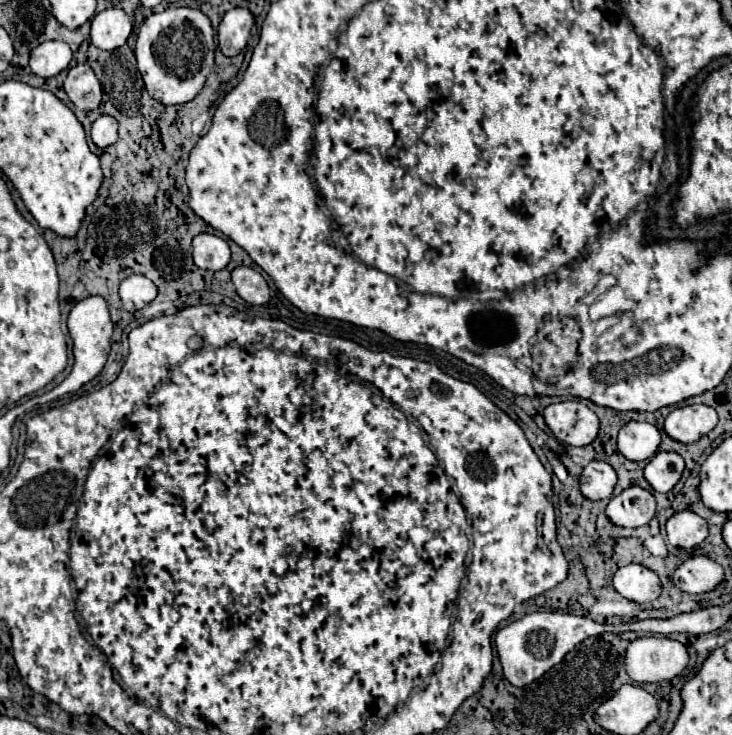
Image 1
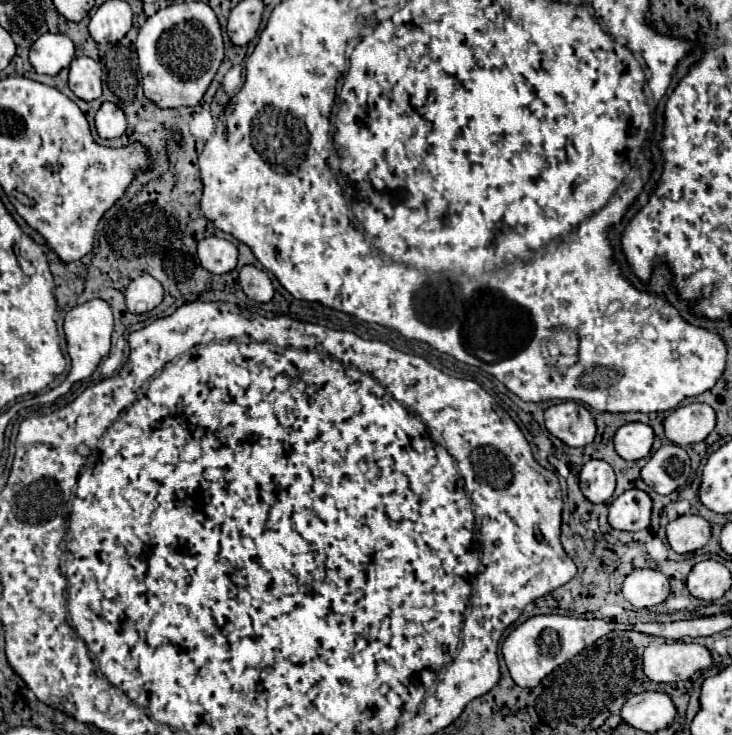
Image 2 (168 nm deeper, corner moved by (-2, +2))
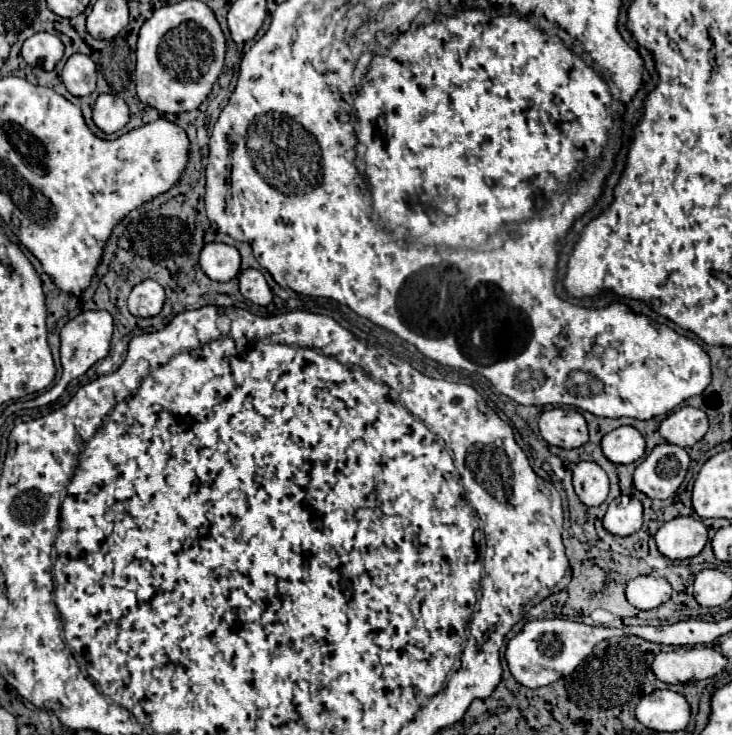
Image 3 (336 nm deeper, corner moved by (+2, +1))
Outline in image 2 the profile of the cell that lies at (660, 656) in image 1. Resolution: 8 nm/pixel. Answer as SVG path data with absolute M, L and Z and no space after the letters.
M667 641L653 643L645 649L643 667L645 675L655 683L673 683L689 679L701 669L713 665L713 655L707 647L699 643Z

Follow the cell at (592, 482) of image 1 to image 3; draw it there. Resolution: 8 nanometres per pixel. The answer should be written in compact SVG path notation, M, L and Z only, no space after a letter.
M579 462L573 470L573 488L585 506L599 506L609 494L609 478L595 462Z

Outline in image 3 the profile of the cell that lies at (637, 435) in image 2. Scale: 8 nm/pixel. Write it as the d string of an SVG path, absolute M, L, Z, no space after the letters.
M621 426L603 436L601 448L613 464L631 464L645 454L645 438L637 428Z

